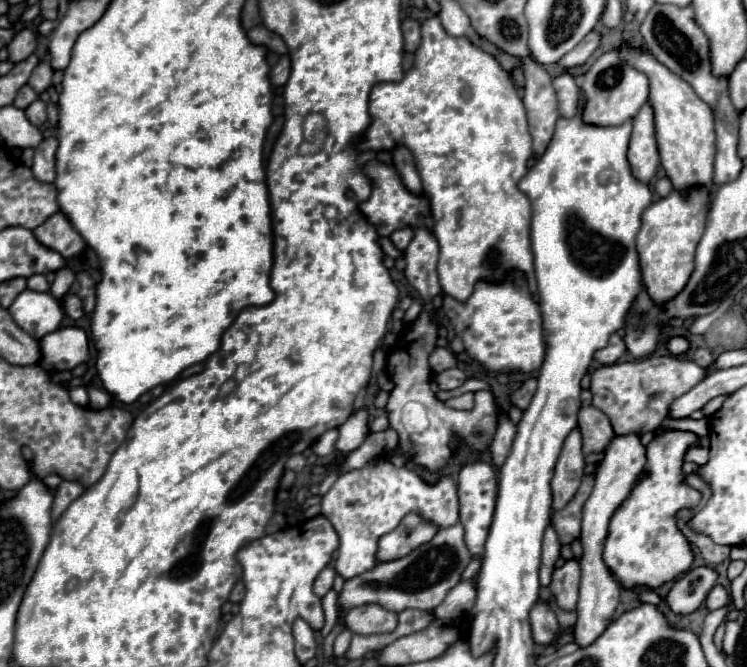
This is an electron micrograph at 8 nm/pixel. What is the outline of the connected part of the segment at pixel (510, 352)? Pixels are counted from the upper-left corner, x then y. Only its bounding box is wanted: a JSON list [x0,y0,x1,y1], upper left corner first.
[442,272,544,372]

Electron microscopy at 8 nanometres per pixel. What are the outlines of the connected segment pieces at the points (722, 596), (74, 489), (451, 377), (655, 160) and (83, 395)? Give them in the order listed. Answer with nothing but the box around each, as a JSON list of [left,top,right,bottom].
[[706,584,730,610],[52,480,84,520],[436,370,466,390],[626,104,660,184],[69,387,89,408]]

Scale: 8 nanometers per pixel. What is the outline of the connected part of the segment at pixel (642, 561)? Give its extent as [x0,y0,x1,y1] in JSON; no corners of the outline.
[602,430,700,588]

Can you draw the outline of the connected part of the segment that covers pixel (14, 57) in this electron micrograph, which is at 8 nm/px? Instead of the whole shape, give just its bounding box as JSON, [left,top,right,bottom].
[8,30,36,64]

